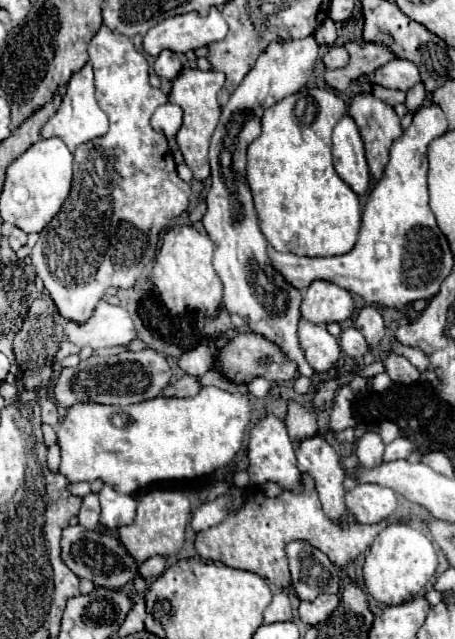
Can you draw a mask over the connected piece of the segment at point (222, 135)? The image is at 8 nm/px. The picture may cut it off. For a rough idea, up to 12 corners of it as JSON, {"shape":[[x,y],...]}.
{"shape":[[271,41],[211,139],[203,227],[225,309],[313,377],[301,291],[271,265],[245,179],[263,111],[309,83],[319,45]]}

